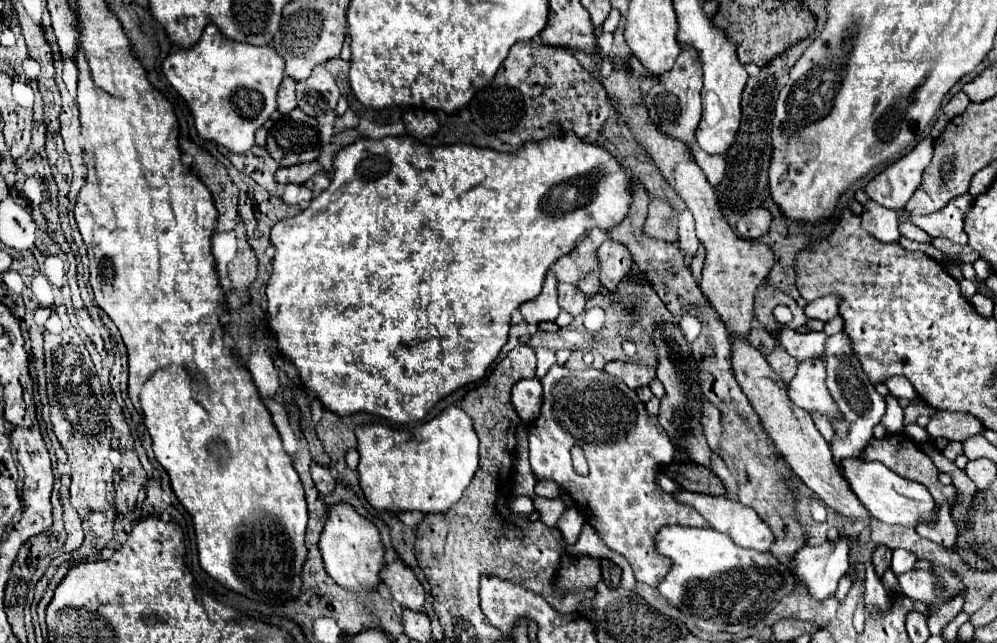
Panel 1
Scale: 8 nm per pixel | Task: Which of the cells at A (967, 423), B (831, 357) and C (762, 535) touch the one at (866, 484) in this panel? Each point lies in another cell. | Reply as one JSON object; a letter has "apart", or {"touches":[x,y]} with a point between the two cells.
{"A":"apart","B":{"touches":[848,458]},"C":"apart"}

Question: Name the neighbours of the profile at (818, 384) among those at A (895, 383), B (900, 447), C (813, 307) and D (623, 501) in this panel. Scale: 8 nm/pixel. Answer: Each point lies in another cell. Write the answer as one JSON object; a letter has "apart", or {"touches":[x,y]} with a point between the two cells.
{"A":"apart","B":"apart","C":"apart","D":"apart"}

